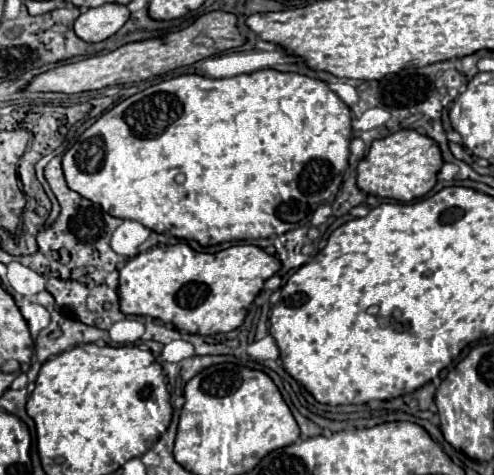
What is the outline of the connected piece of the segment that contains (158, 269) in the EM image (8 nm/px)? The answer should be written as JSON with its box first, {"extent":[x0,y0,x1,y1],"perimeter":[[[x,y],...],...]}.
{"extent":[119,243,281,335],"perimeter":[[[187,243],[153,247],[145,253],[137,253],[127,259],[127,263],[119,269],[119,309],[125,315],[147,315],[153,319],[161,319],[163,323],[173,323],[179,331],[199,333],[199,335],[215,335],[233,331],[243,325],[247,315],[247,307],[253,303],[257,293],[263,289],[263,283],[281,269],[281,261],[275,255],[265,253],[257,245],[233,245],[221,249],[217,253],[195,251]]]}

